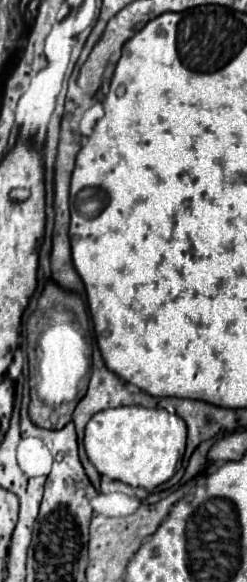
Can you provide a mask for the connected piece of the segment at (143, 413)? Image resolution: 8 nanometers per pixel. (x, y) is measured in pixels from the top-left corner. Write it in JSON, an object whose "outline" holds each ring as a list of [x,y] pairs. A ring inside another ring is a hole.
{"outline":[[[142,405],[100,411],[88,421],[84,433],[86,455],[100,475],[144,489],[154,489],[174,475],[176,463],[184,455],[184,447],[184,419],[166,409],[148,409]]]}

